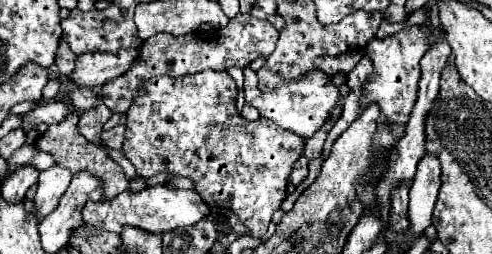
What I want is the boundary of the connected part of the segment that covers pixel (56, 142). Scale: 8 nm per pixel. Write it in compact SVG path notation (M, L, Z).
M71 113L71 115L67 115L61 123L49 125L49 129L47 129L43 135L39 135L37 147L43 149L43 151L49 151L49 153L55 157L55 163L61 165L61 167L65 167L65 169L69 169L71 173L77 173L77 171L87 169L87 171L91 171L93 175L97 175L97 177L103 181L103 191L105 191L103 195L105 195L105 199L113 199L117 193L121 193L121 191L125 191L125 189L133 189L133 191L145 189L147 179L141 179L139 175L137 175L135 179L127 179L125 173L123 173L123 169L121 169L105 151L101 151L97 145L89 143L89 141L79 133L79 125L77 125L77 123L79 123L79 115Z

